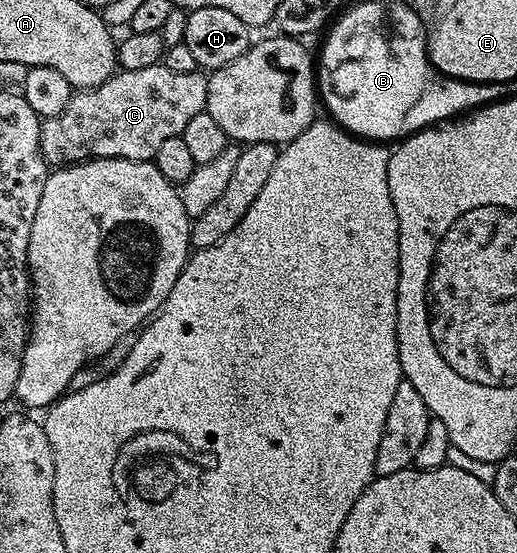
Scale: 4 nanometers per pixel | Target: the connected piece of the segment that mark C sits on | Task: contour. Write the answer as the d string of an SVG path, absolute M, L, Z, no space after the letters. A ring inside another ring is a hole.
M162 62L145 66L145 70L116 71L104 84L96 88L76 91L69 106L56 116L48 116L41 123L41 150L48 165L81 164L84 160L146 160L154 161L158 148L174 136L182 136L185 125L207 106L207 76L196 70L177 74Z

